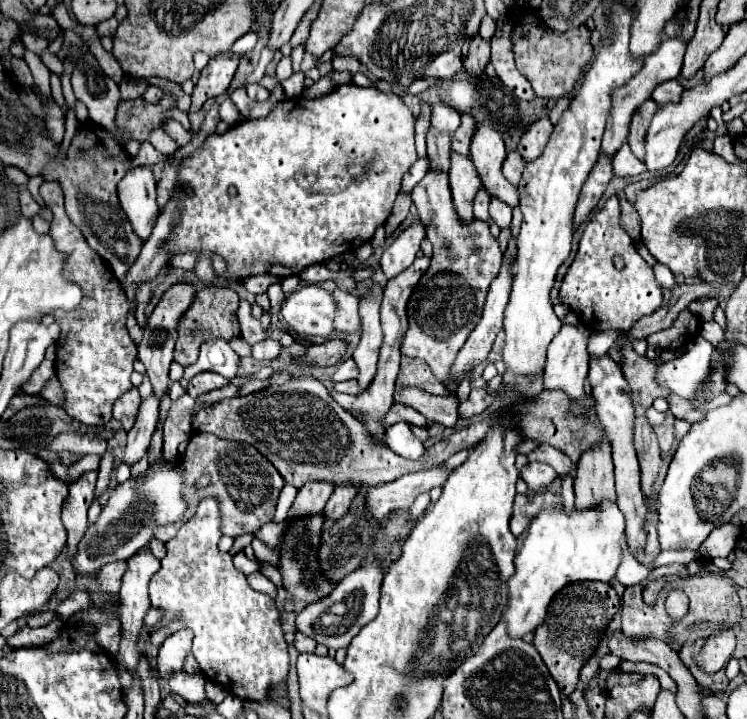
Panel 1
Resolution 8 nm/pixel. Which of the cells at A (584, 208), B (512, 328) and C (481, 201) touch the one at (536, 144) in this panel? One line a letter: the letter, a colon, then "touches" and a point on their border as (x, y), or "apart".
A: apart
B: touches (544, 148)
C: apart

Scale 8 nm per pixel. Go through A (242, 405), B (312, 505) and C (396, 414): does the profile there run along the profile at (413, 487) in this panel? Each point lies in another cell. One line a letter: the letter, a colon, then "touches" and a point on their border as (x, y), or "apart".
A: touches (401, 475)
B: apart
C: apart

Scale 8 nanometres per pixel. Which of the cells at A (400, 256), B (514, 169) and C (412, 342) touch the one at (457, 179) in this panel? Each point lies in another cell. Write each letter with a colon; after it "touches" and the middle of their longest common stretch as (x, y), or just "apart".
A: apart
B: apart
C: touches (453, 202)

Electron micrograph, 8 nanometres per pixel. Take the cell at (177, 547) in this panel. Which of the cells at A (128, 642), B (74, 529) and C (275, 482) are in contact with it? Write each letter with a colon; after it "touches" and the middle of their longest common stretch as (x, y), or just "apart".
A: touches (149, 581)
B: apart
C: touches (195, 512)

